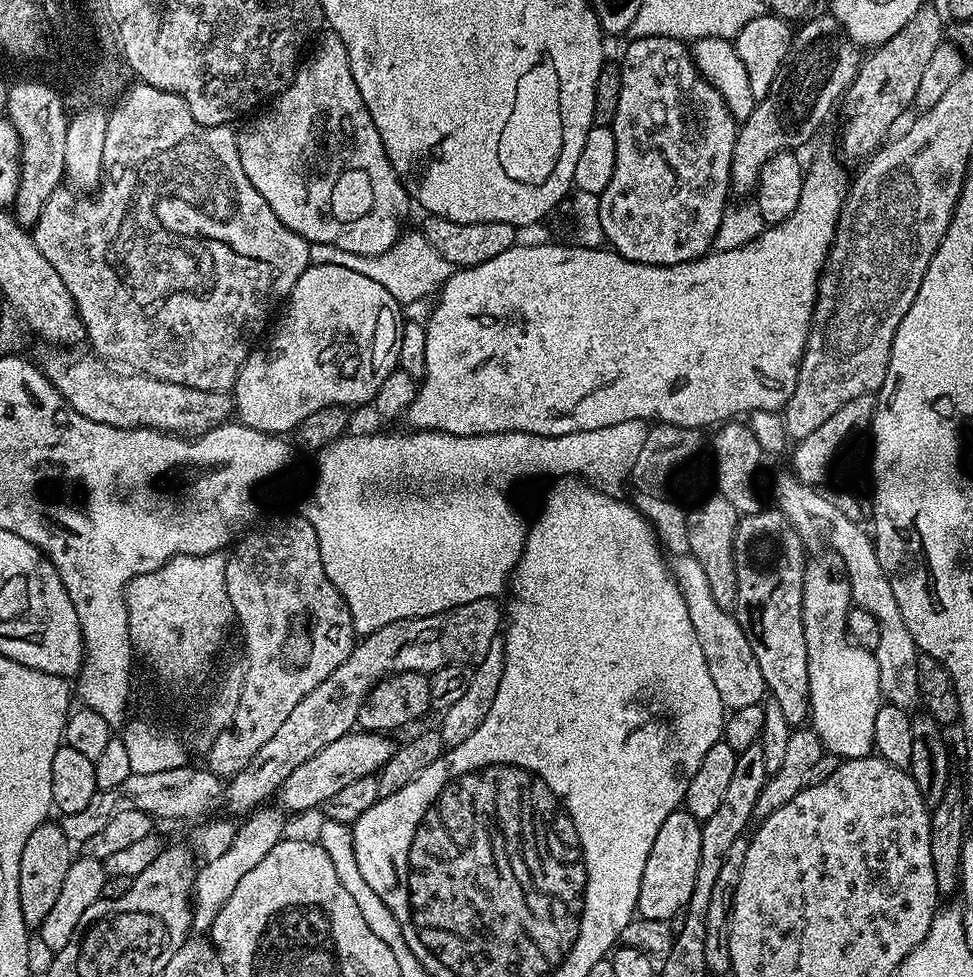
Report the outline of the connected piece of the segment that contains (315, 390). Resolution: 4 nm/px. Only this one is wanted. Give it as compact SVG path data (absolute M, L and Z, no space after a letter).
M312 264L298 282L294 282L286 307L288 309L277 322L276 329L274 324L267 333L268 341L257 348L255 345L238 370L234 385L234 412L239 423L259 432L288 434L314 410L324 406L371 405L378 394L378 386L386 382L390 373L397 371L400 362L401 303L381 282L366 278L358 270L334 264Z

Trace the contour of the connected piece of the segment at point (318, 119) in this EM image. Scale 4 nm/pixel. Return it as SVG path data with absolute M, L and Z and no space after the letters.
M328 30L311 48L299 61L296 76L271 101L272 109L253 115L253 120L236 132L238 158L242 158L242 170L246 170L254 190L266 198L270 210L291 232L311 243L333 244L352 255L380 255L400 239L400 223L408 212L410 197L382 146L378 126L374 126L362 94L358 94L342 38Z

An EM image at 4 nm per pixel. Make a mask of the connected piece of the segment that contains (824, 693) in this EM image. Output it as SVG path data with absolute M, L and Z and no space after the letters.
M809 559L802 586L802 630L806 634L806 666L810 674L810 726L824 744L825 753L839 756L841 761L873 755L874 718L882 703L875 655L858 647L848 634L848 611L853 606L852 591L843 571L832 568L828 560Z

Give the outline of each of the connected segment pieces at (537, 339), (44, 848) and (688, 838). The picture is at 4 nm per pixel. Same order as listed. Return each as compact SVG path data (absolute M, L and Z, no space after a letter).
M820 156L813 164L807 165L804 173L804 185L802 186L802 198L798 202L798 210L786 218L786 222L778 222L765 227L758 238L746 242L738 250L726 250L725 252L711 251L706 256L700 256L690 262L682 262L674 266L658 266L657 264L643 264L627 260L612 251L611 247L581 248L568 244L524 244L517 242L510 250L498 254L498 258L490 258L490 262L482 262L473 268L465 268L453 273L444 283L435 297L435 308L426 323L426 370L424 379L419 381L418 391L412 404L409 406L406 419L412 423L413 429L421 432L445 432L451 436L481 436L482 434L494 434L495 432L525 432L526 434L542 434L543 436L561 436L562 434L574 434L582 430L602 430L606 426L618 426L618 422L630 422L631 420L643 420L645 422L659 422L673 424L674 426L686 426L687 428L707 429L707 424L719 426L733 418L740 418L743 412L776 412L779 413L788 404L790 394L794 394L794 386L798 382L798 370L800 360L804 357L804 347L808 341L808 327L812 324L812 307L816 304L816 287L820 284L820 273L824 271L824 264L828 261L828 251L832 240L836 237L836 224L840 221L840 211L844 209L844 197L848 195L850 176L844 173L844 168L836 160L828 156Z
M56 822L38 825L34 834L26 838L26 846L22 849L22 862L18 866L18 902L22 906L22 918L27 922L29 929L39 929L46 914L50 914L50 909L62 891L66 870L70 870L72 865L72 851L73 845Z
M677 810L662 822L658 834L654 838L654 846L650 846L646 858L646 870L642 870L642 886L638 890L636 911L642 919L658 919L669 922L682 907L688 907L690 894L694 894L694 878L698 878L698 854L702 851L701 821L692 817L687 810Z

